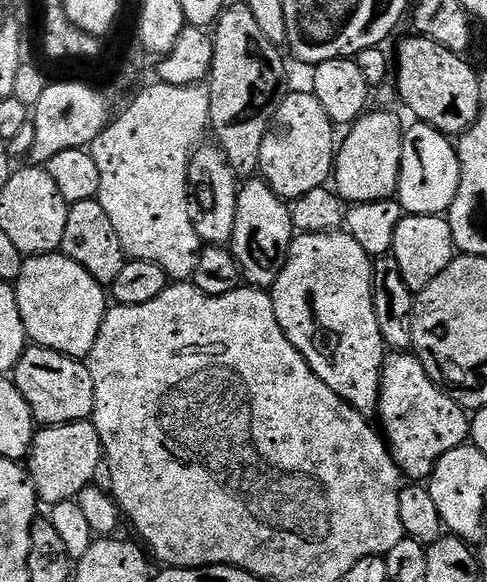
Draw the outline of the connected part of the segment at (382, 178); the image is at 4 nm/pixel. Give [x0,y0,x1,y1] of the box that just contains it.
[334,111,404,205]

